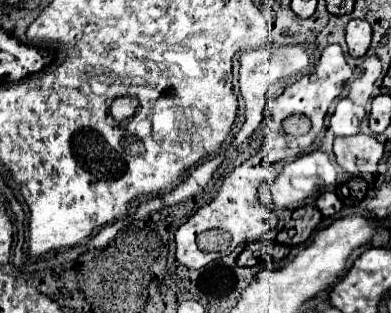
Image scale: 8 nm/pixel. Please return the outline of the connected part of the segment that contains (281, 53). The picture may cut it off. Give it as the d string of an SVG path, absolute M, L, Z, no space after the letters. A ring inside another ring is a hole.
M265 46L265 48L259 48L259 50L245 52L239 62L241 62L239 92L241 92L241 98L245 100L245 124L239 130L239 134L235 134L235 138L231 142L233 148L239 146L239 144L243 144L259 128L259 124L263 120L265 106L267 106L267 100L265 100L267 88L273 82L277 82L279 78L301 74L307 68L307 64L309 64L309 56L299 46Z

